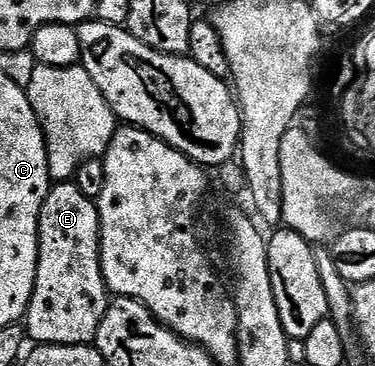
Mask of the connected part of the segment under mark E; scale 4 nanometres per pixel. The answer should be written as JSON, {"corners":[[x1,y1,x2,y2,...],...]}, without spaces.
{"corners":[[59,182,52,187,51,193,45,198,41,218,39,219,39,261,37,262,37,278,35,289,31,295,31,301,27,307,25,317,25,332,28,337,35,339,36,345,41,344,85,344,94,345,97,338,97,330,101,326,101,318,105,318,105,310,109,303,107,283,101,270,99,261,99,206,92,197,81,194,81,190,73,182]]}

